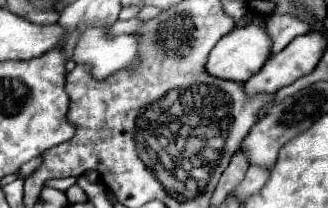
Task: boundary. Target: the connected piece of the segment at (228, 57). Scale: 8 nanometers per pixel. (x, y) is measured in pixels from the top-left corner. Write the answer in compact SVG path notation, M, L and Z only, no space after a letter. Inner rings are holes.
M248 24L244 28L234 28L230 34L220 38L218 44L212 48L204 68L206 72L210 72L210 76L226 78L232 82L246 82L264 66L268 56L270 56L270 36L266 34L264 26Z

